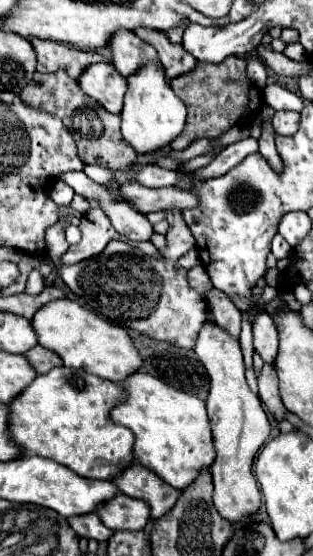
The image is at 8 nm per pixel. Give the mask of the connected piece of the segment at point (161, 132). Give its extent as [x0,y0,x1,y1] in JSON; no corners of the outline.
[121,65,185,153]

